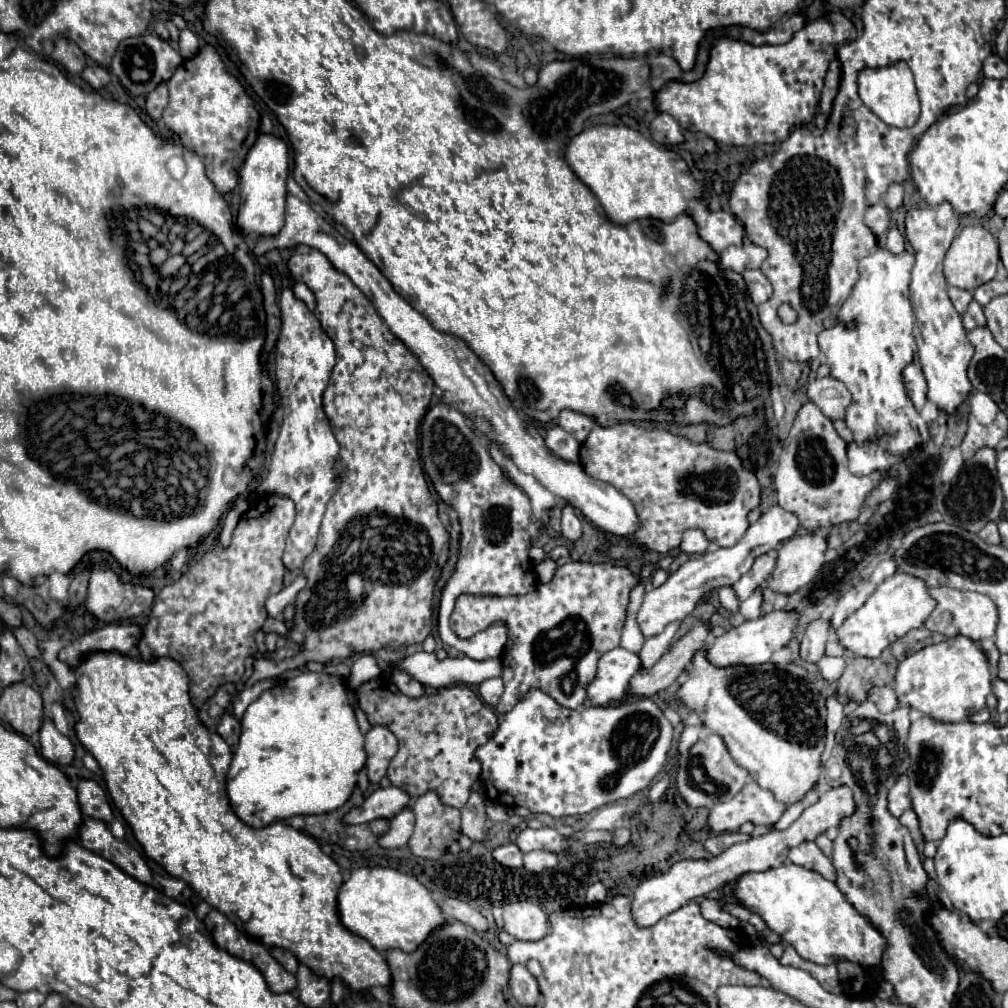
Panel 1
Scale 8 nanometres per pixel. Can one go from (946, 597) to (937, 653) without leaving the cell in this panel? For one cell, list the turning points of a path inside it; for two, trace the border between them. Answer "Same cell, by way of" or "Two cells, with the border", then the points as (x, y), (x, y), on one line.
Two cells, with the border (944, 638), (966, 636), (966, 638), (971, 638), (974, 642), (977, 642), (979, 645), (982, 645)

